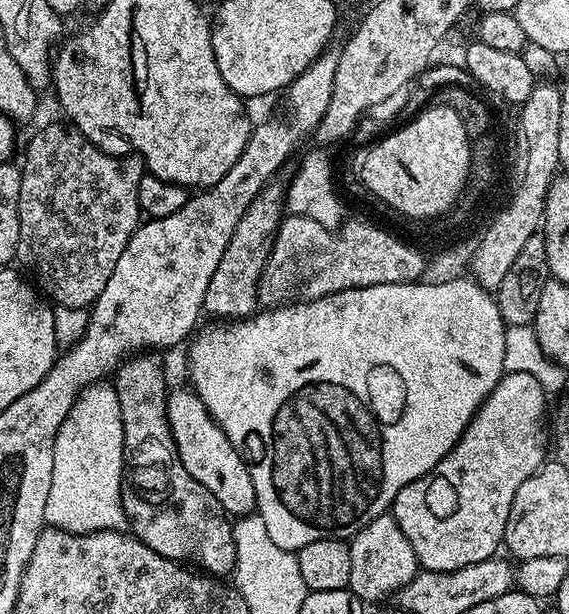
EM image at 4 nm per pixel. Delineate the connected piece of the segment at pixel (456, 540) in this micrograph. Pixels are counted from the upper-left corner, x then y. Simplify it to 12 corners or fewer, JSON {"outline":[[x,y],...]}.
{"outline":[[503,373],[392,513],[422,570],[480,564],[548,458],[546,391]]}

